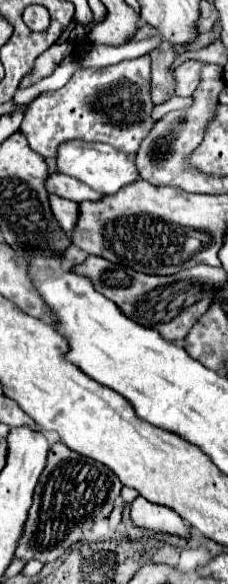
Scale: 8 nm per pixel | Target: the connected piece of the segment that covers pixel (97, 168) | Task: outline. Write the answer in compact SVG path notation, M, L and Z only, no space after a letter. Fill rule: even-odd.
M81 139L65 141L57 147L57 169L65 175L71 175L71 177L87 183L91 189L105 193L105 195L111 195L111 193L119 191L121 187L139 179L139 171L135 167L135 163L129 161L125 153L119 153L113 147L107 147L105 143L87 143Z

